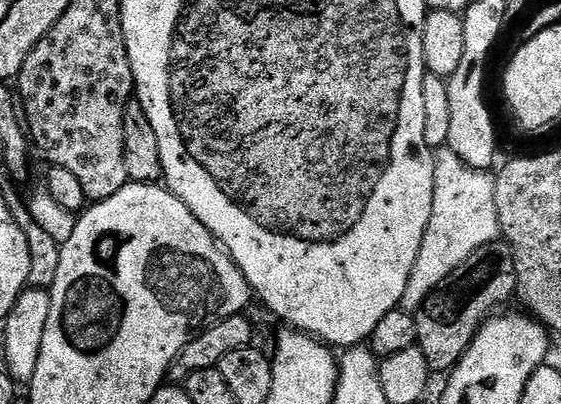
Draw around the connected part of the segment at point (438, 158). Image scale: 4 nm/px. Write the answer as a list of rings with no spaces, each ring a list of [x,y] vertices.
[[[447,146],[437,149],[434,158],[434,197],[432,218],[428,230],[424,230],[424,242],[420,242],[420,254],[408,286],[404,290],[401,307],[415,313],[430,295],[442,287],[444,278],[452,274],[480,246],[488,246],[499,239],[502,227],[496,214],[495,177],[481,168],[470,168]]]

